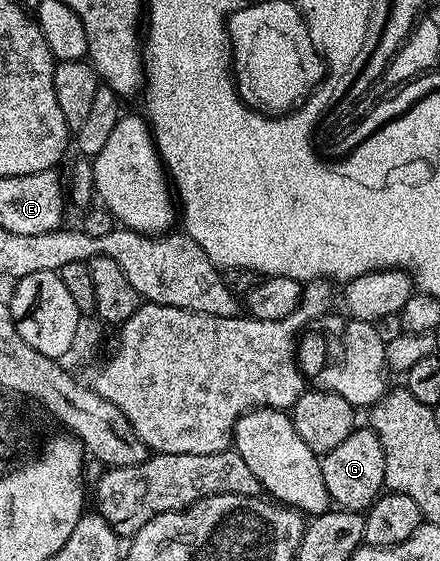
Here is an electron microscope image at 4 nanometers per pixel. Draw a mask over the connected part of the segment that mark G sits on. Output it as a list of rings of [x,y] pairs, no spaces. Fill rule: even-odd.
[[[357,426],[343,442],[334,446],[321,459],[322,478],[326,481],[329,501],[337,509],[345,512],[368,511],[372,503],[382,495],[384,475],[386,474],[386,458],[382,454],[382,442],[378,442],[378,434],[368,426]]]

